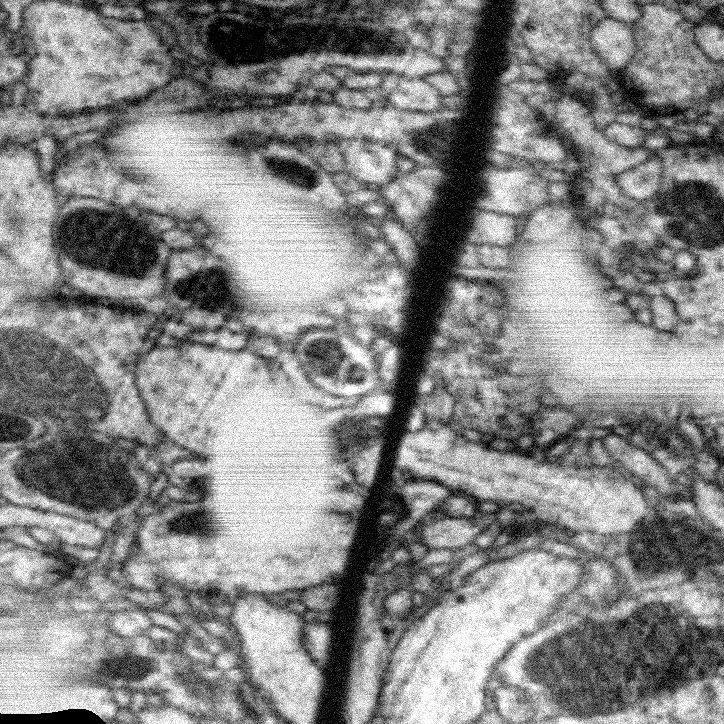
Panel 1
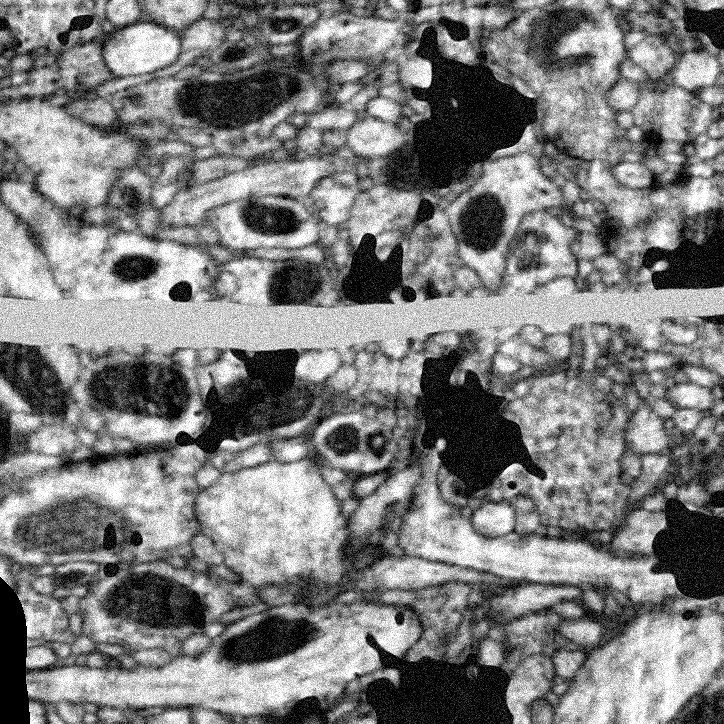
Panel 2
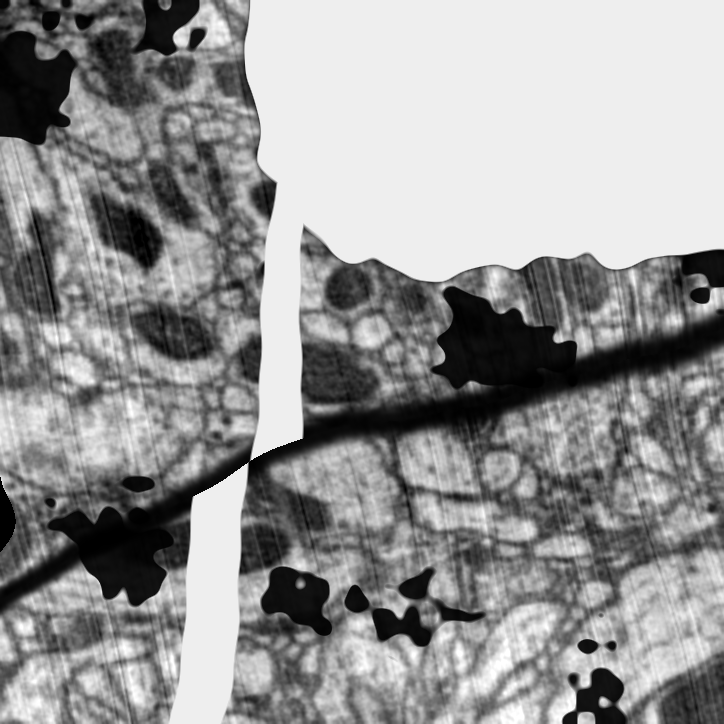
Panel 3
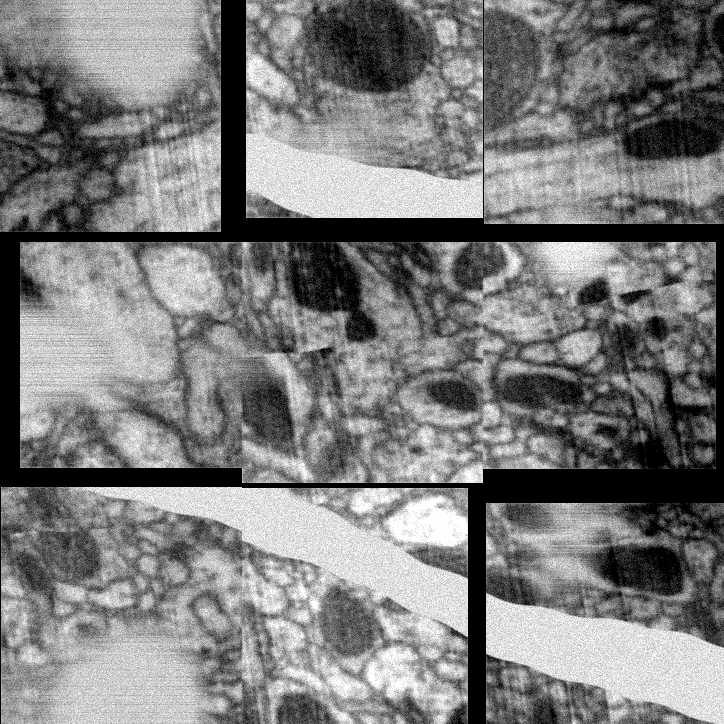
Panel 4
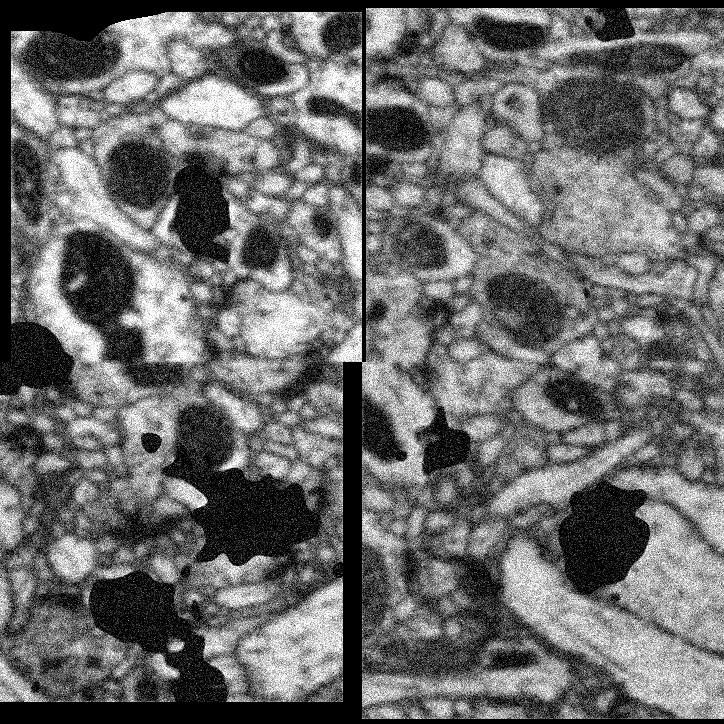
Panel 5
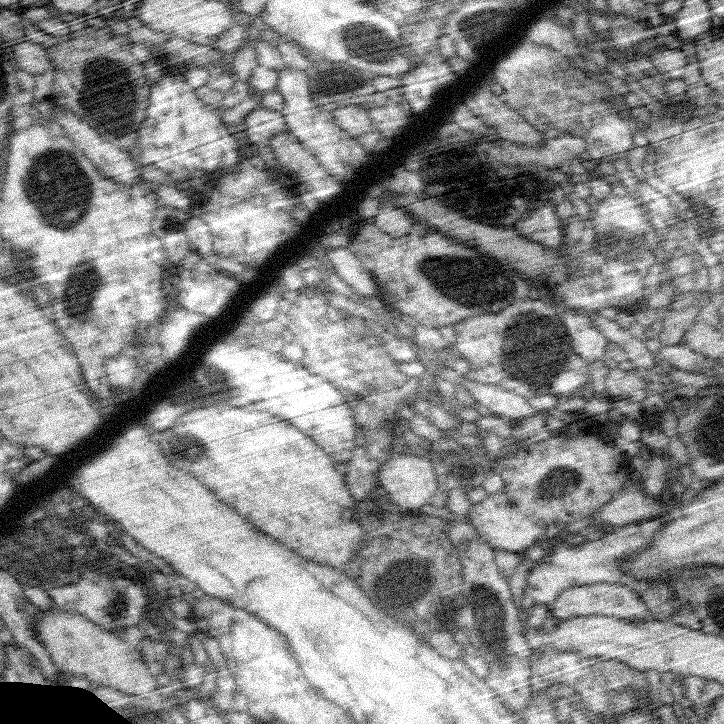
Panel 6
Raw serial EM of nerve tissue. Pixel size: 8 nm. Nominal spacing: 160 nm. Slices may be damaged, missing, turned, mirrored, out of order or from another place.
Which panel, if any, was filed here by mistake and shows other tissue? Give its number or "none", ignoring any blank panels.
none

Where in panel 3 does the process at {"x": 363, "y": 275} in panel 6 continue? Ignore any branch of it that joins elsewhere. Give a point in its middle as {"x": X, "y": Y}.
{"x": 369, "y": 334}

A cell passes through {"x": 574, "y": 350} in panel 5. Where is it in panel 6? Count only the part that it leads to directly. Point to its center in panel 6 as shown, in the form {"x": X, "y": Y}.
{"x": 543, "y": 229}

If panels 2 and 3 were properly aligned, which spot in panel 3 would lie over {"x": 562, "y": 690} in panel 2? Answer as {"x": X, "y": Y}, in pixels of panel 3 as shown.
{"x": 546, "y": 651}

